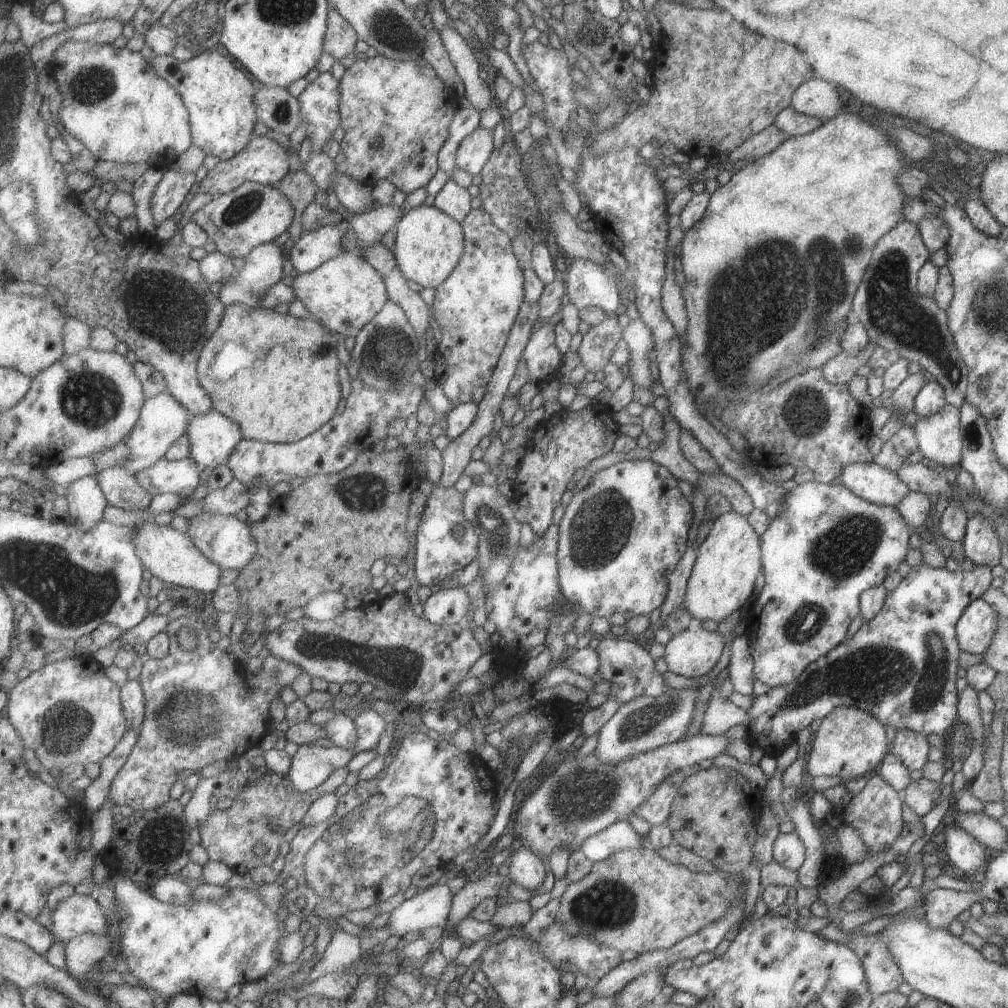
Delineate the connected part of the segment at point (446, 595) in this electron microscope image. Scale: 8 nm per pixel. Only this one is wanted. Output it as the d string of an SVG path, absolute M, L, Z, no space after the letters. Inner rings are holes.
M459 587L433 592L422 605L425 618L441 626L451 626L466 621L471 604L472 598Z

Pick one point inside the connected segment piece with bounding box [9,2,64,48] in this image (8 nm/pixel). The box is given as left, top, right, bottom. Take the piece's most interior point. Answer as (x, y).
(33, 29)

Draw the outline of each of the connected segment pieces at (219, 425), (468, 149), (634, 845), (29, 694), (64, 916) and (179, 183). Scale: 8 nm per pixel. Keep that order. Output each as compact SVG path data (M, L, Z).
M215 408L201 416L192 416L186 433L190 438L191 457L202 465L202 468L207 466L207 468L212 469L217 469L217 466L221 466L221 464L227 466L235 445L239 444L244 437L242 426Z
M478 126L465 140L461 141L458 148L458 166L463 179L479 174L490 161L495 150L493 131L483 126Z
M623 820L586 838L579 849L594 863L623 849L638 849L643 846L642 838L644 837L646 836L641 836L635 832L627 820Z
M86 654L58 659L41 670L30 673L26 679L18 681L16 686L8 691L4 713L19 731L27 748L35 752L47 770L61 771L73 765L100 763L117 748L128 729L122 705L122 687L107 676L103 664Z
M72 894L58 902L51 912L51 930L66 943L83 933L108 933L109 920L95 894Z
M167 169L152 198L152 213L157 224L173 216L187 200L197 174Z

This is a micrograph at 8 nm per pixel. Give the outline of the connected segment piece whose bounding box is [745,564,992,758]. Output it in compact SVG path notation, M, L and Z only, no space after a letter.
M925 564L910 568L907 574L905 574L903 578L901 577L900 583L891 592L886 593L883 604L881 605L881 610L870 621L861 623L861 626L851 638L841 641L839 645L829 650L827 654L809 663L797 677L787 684L771 687L764 694L753 696L752 705L745 711L747 716L749 716L749 723L746 726L748 729L746 741L749 744L749 748L760 748L764 754L771 754L771 756L776 758L778 754L781 754L782 750L785 750L790 743L795 741L795 734L797 734L799 730L809 726L816 718L822 719L835 707L853 707L861 709L867 714L873 715L882 725L888 724L896 729L909 729L916 733L921 733L924 737L927 734L940 735L953 724L953 720L955 720L956 716L955 703L957 702L958 694L957 688L955 688L955 680L957 679L955 671L958 666L958 654L961 651L958 647L954 626L967 604L969 604L971 600L981 597L991 580L990 567L983 565L976 565L974 569L969 571L965 571L961 568L958 568L956 571L947 571L944 566L934 569Z

